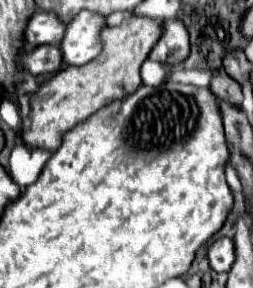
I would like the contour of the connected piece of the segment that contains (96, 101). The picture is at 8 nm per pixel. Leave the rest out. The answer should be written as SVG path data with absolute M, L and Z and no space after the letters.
M125 16L117 26L105 26L101 30L103 50L97 58L83 66L67 66L43 82L37 92L29 96L29 128L21 130L21 138L31 148L43 148L55 152L61 142L61 134L83 122L97 110L109 106L133 94L141 86L139 68L155 42L161 36L161 20L149 20L139 16Z

